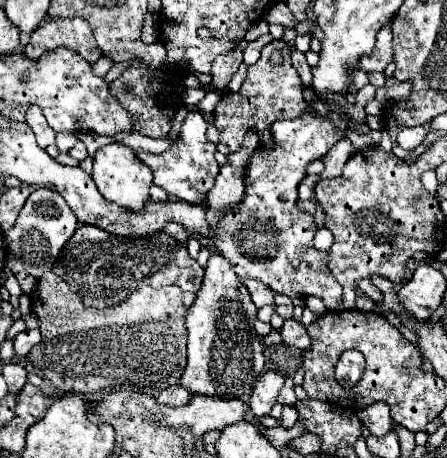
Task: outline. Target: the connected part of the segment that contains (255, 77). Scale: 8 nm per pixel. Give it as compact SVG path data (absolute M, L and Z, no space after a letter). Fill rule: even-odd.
M281 39L273 41L261 51L259 61L249 65L249 73L247 73L241 89L237 93L233 93L233 91L223 93L221 101L217 103L217 107L213 111L215 125L221 131L221 141L219 141L217 149L225 155L237 151L243 145L243 137L247 131L255 131L259 135L259 143L263 145L263 149L273 149L275 147L275 139L271 137L273 121L297 119L303 113L315 115L315 109L311 109L311 103L307 103L303 99L301 77L299 77L297 69L291 65L291 47ZM277 49L281 49L283 57L285 57L281 67L269 65L269 57Z

